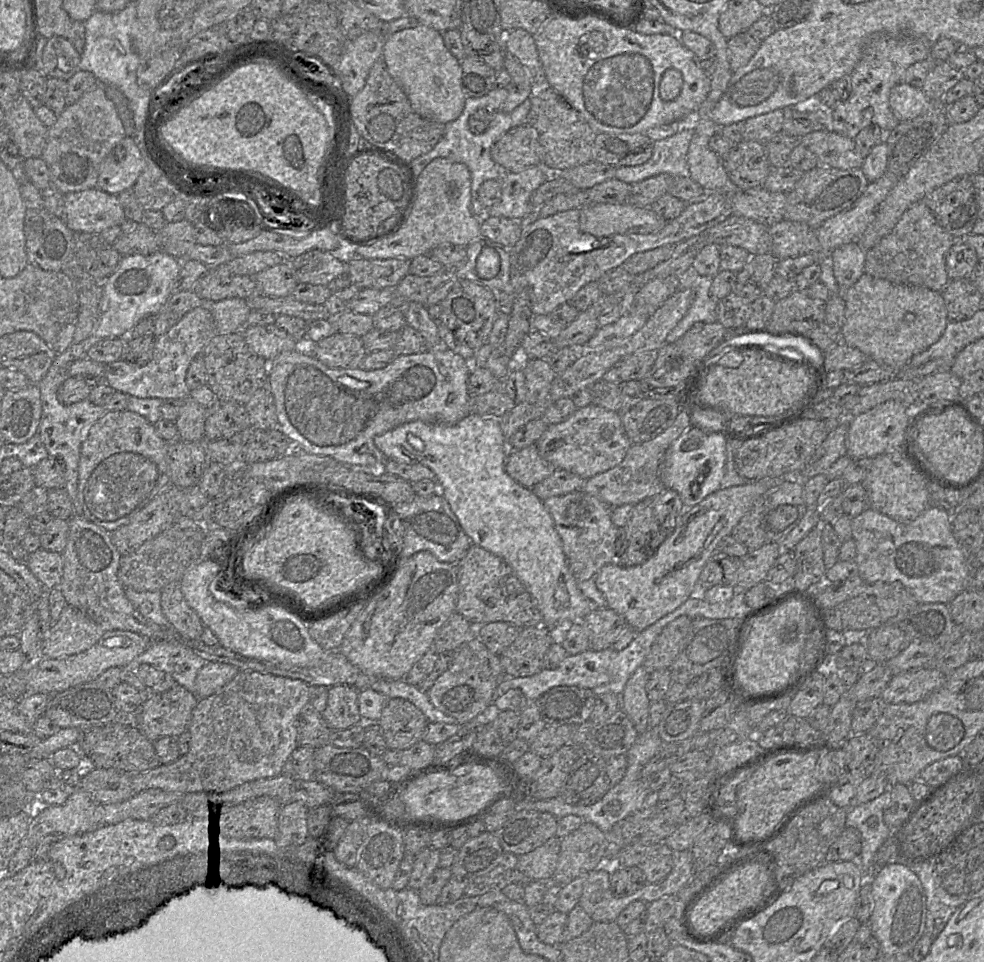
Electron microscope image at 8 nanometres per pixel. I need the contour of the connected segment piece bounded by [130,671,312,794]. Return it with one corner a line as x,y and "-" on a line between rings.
240,671
230,682
223,686
214,694
198,700
196,707
192,712
190,724
188,726
191,735
190,749
186,754
181,755
176,761
169,764
160,764
159,766
143,772
130,773
131,787
134,793
158,788
168,792
175,793
205,793
205,792
221,792
231,791
232,789
249,781
259,779
272,778
283,774
283,768
286,761
291,756
294,749
299,744
297,741
296,721
302,710
310,704
312,686
299,679
291,679
277,675
260,673
254,671

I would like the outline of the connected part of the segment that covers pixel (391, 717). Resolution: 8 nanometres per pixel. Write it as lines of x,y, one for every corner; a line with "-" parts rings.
394,698
386,700
377,723
388,749
404,751
424,740
429,722
411,702

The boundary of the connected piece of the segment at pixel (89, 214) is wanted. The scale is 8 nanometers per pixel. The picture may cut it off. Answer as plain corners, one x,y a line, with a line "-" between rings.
99,187
64,193
63,219
74,232
100,234
125,220
118,195

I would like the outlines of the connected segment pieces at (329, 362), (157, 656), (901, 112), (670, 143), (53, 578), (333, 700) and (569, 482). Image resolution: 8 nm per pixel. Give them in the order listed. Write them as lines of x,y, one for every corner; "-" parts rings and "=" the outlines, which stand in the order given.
338,332
309,344
307,350
323,364
335,369
357,369
368,354
361,337
=
180,638
175,640
151,641
148,648
137,656
129,666
135,670
141,664
149,664
158,670
169,673
174,678
176,684
183,686
195,694
197,674
206,662
205,659
194,652
191,643
=
900,82
890,91
890,107
899,121
911,120
921,115
931,100
921,88
=
688,124
672,136
653,141
649,160
640,165
617,167
614,177
632,185
661,173
687,174
687,153
693,135
694,125
=
40,548
30,554
27,567
47,590
59,587
63,575
62,553
=
338,684
329,688
326,709
322,715
331,730
345,730
363,723
358,708
359,690
=
563,469
556,471
536,484
531,490
542,501
582,490
587,479

